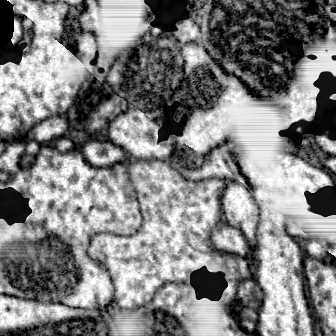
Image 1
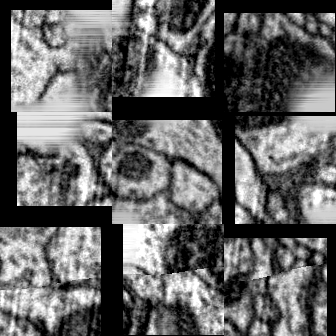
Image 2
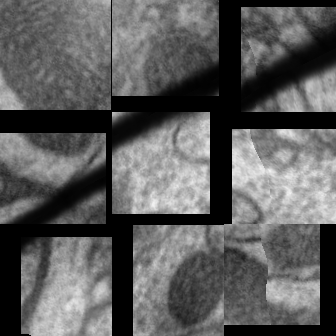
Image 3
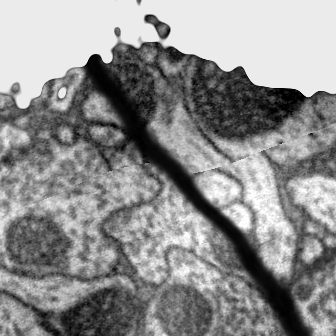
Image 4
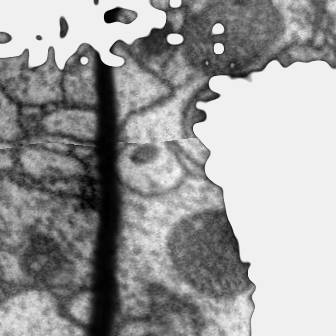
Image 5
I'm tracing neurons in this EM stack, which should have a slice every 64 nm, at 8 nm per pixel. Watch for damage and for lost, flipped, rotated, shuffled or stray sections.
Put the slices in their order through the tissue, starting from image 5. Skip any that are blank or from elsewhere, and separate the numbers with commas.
5, 2, 4, 3, 1

